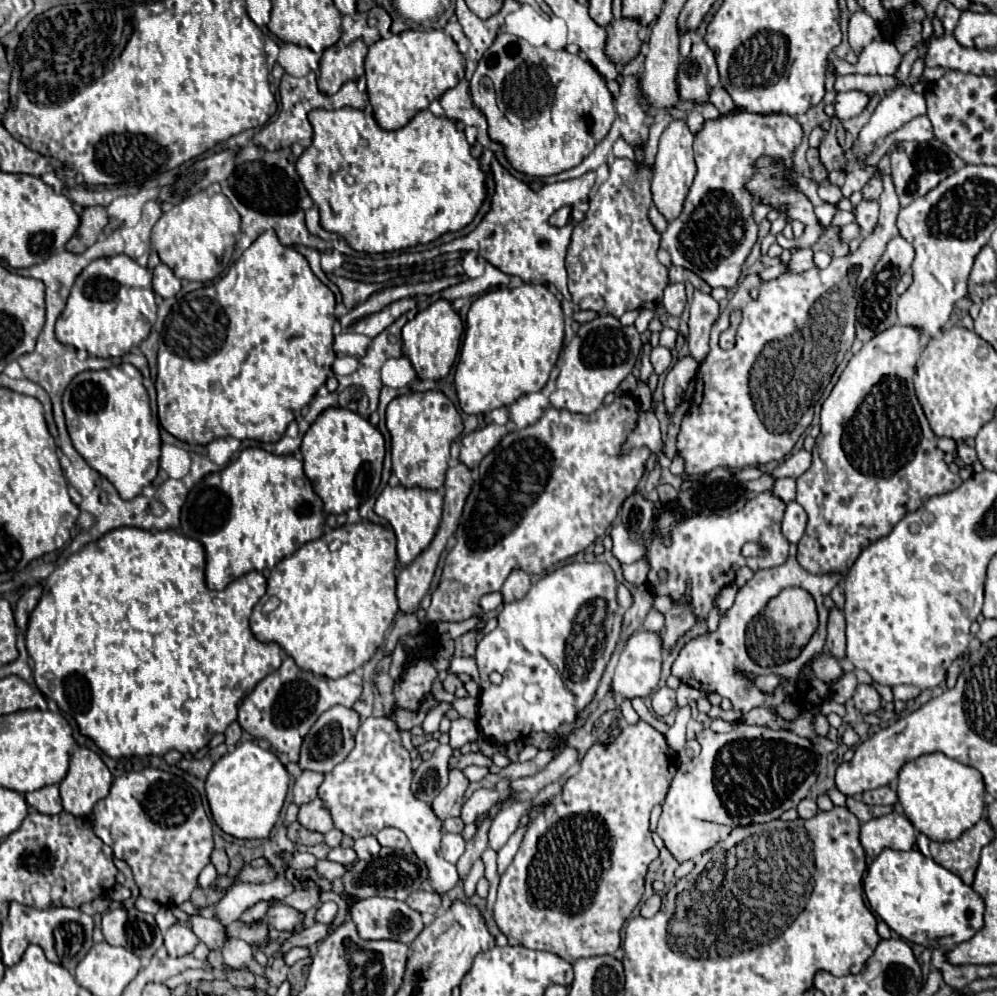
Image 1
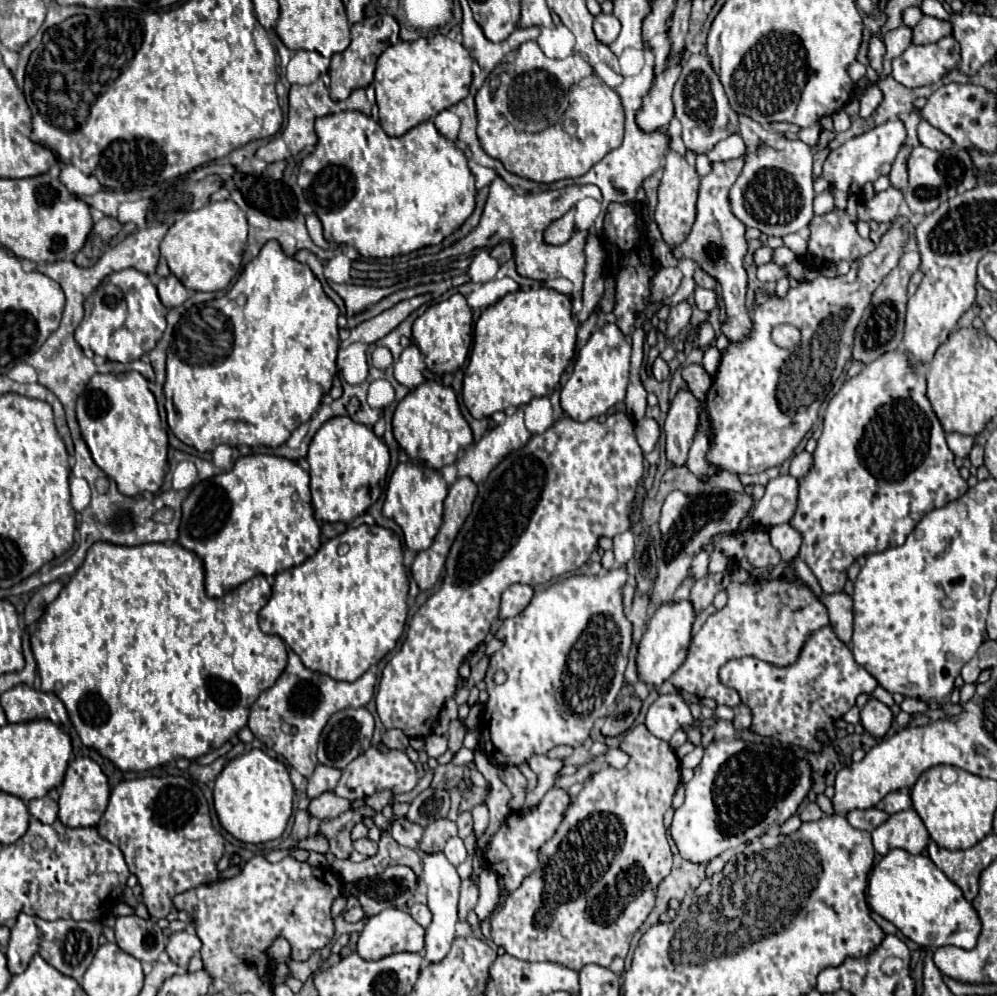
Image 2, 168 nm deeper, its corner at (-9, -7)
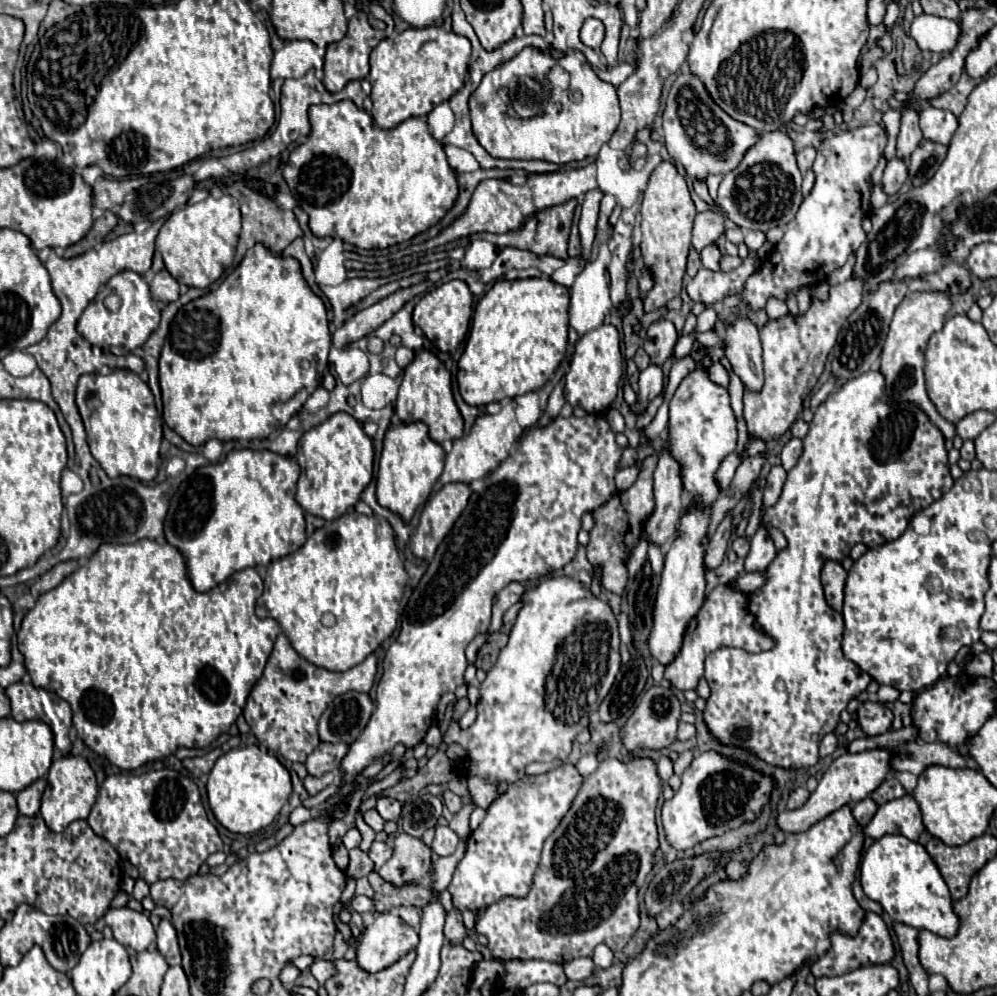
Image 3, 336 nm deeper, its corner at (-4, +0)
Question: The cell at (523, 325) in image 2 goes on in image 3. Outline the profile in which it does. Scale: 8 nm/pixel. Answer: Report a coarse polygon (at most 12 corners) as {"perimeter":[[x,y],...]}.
{"perimeter":[[497,280],[459,360],[471,406],[535,392],[567,350],[569,290]]}

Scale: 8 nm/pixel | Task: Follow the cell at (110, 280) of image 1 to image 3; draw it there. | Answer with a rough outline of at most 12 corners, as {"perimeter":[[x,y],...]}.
{"perimeter":[[137,272],[107,284],[123,298],[93,300],[77,330],[93,346],[129,354],[159,326],[159,304]]}

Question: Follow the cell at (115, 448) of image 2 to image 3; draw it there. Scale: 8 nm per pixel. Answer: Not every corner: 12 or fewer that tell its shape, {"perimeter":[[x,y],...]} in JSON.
{"perimeter":[[131,370],[85,374],[77,406],[109,478],[157,476],[163,420]]}

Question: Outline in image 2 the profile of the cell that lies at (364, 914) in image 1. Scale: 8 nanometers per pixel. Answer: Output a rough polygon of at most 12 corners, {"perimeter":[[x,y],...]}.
{"perimeter":[[384,909],[358,939],[364,959],[422,951],[426,929],[410,913]]}

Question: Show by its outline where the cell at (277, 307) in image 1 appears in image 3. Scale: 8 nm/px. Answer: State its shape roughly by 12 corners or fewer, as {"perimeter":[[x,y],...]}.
{"perimeter":[[255,244],[185,304],[163,418],[267,438],[321,386],[327,308]]}

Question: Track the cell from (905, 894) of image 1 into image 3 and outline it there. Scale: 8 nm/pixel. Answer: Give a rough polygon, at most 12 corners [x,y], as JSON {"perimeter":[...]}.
{"perimeter":[[881,836],[865,850],[865,896],[893,920],[945,938],[959,918],[919,842]]}

